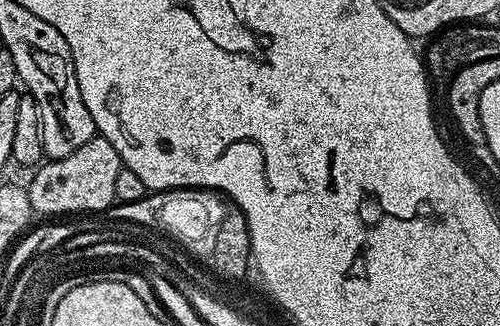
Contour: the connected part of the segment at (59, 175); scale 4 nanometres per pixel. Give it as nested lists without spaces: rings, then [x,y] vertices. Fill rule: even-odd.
[[[96,137],[85,141],[81,149],[69,157],[44,162],[34,172],[31,183],[26,184],[32,212],[51,217],[71,217],[76,213],[103,213],[116,202],[117,173],[123,168],[121,157],[109,141]]]

